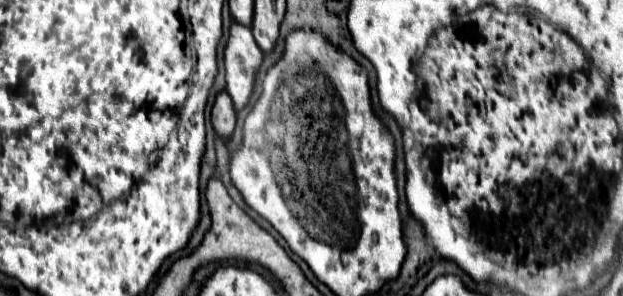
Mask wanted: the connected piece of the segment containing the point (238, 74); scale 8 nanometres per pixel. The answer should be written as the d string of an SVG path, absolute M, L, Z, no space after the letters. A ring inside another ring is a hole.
M233 21L229 27L229 39L223 51L227 93L231 95L235 109L243 109L253 93L255 73L261 65L261 49L253 39L249 27Z

